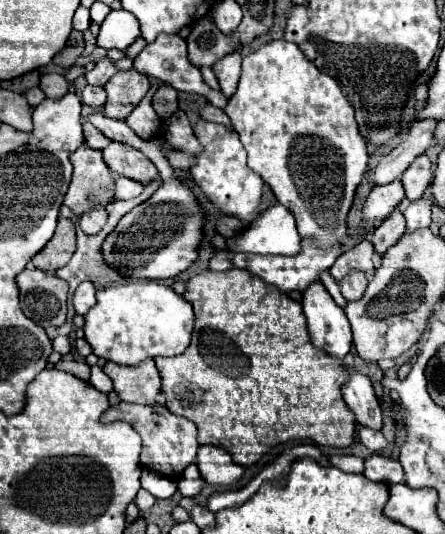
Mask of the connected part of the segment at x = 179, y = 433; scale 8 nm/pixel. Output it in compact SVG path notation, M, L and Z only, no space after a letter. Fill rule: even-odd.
M120 402L118 406L112 406L110 410L106 410L102 414L102 420L104 422L112 422L112 420L128 422L142 436L144 448L142 448L140 462L148 470L160 472L160 474L176 480L184 472L184 468L196 460L196 452L198 452L198 446L200 446L198 440L196 440L196 432L198 432L196 424L182 418L182 416L176 416L176 414L168 412L162 404L140 406L140 404Z

